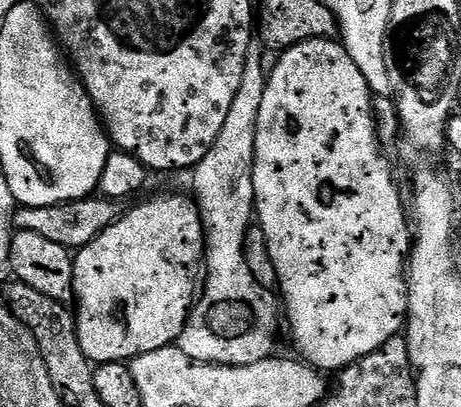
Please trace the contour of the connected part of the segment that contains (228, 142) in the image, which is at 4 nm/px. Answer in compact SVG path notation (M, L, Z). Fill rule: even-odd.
M260 58L250 59L243 70L243 82L239 82L239 90L231 102L231 110L223 122L223 130L219 130L219 138L215 138L215 146L203 154L191 172L192 195L201 211L201 221L206 226L207 275L203 280L203 295L194 303L176 347L181 348L187 358L208 364L247 366L251 362L268 360L275 352L273 343L277 340L279 300L270 289L255 282L255 274L247 270L247 258L243 254L245 235L255 220L255 130L266 79L267 65Z

